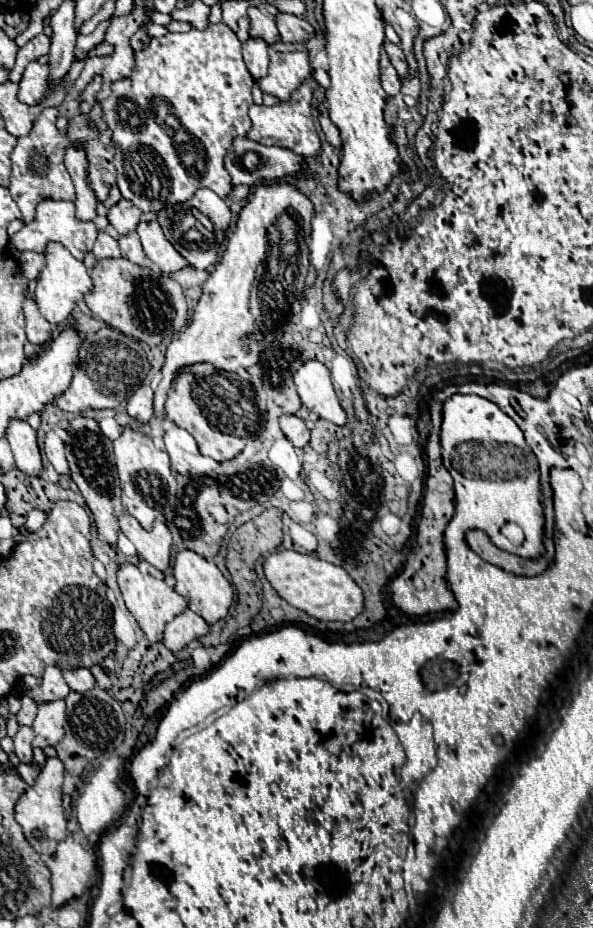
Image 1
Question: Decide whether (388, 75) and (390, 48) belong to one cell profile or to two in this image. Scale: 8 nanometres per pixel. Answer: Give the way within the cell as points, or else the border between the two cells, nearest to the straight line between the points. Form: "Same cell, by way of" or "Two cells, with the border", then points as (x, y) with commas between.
Two cells, with the border (382, 51), (386, 52), (386, 55), (388, 56), (390, 63), (393, 65), (393, 68), (396, 69), (398, 75), (401, 78)

